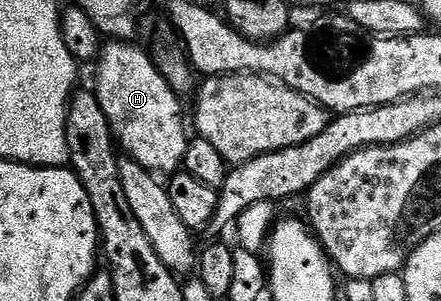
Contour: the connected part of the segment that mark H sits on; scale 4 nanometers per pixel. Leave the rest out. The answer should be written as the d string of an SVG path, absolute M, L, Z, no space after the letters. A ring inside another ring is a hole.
M106 40L97 54L97 86L99 107L107 117L109 130L120 152L154 174L172 175L185 160L185 121L181 118L182 98L163 79L152 56L137 43Z

